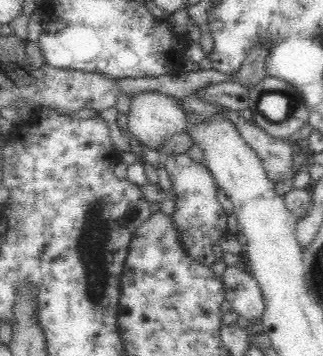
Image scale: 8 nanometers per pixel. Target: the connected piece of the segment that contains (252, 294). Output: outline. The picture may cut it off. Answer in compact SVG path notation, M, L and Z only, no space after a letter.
M227 266L222 277L232 311L250 322L260 319L265 302L257 281L237 266Z

